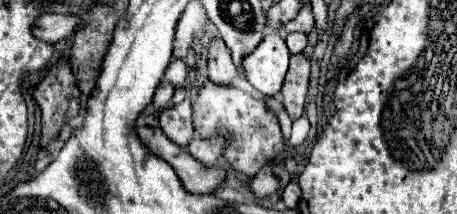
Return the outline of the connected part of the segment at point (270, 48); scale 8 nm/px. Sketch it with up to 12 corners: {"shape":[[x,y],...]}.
{"shape":[[268,31],[244,57],[242,73],[264,97],[282,89],[290,51]]}

